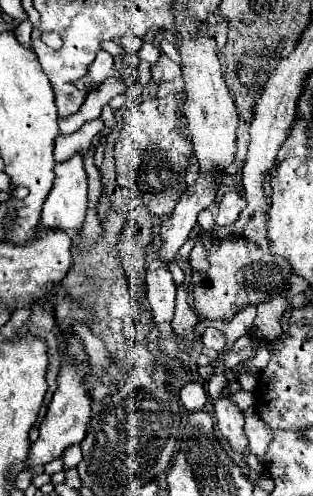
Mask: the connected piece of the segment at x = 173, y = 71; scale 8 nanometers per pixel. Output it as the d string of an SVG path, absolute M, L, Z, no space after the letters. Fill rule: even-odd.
M161 55L159 61L151 67L151 79L161 85L161 83L167 83L167 81L173 81L181 77L181 67L177 63L173 63L169 57Z

